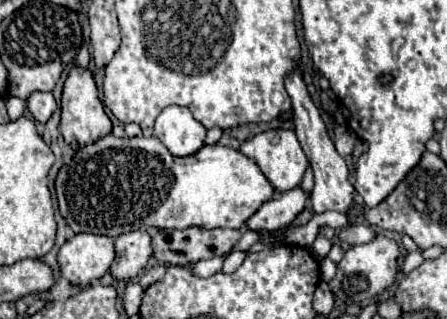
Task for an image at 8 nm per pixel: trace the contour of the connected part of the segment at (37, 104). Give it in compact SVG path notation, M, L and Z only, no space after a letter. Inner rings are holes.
M35 91L29 99L27 99L27 111L31 113L31 117L39 123L47 123L49 117L53 115L57 103L53 99L51 93L39 93Z

